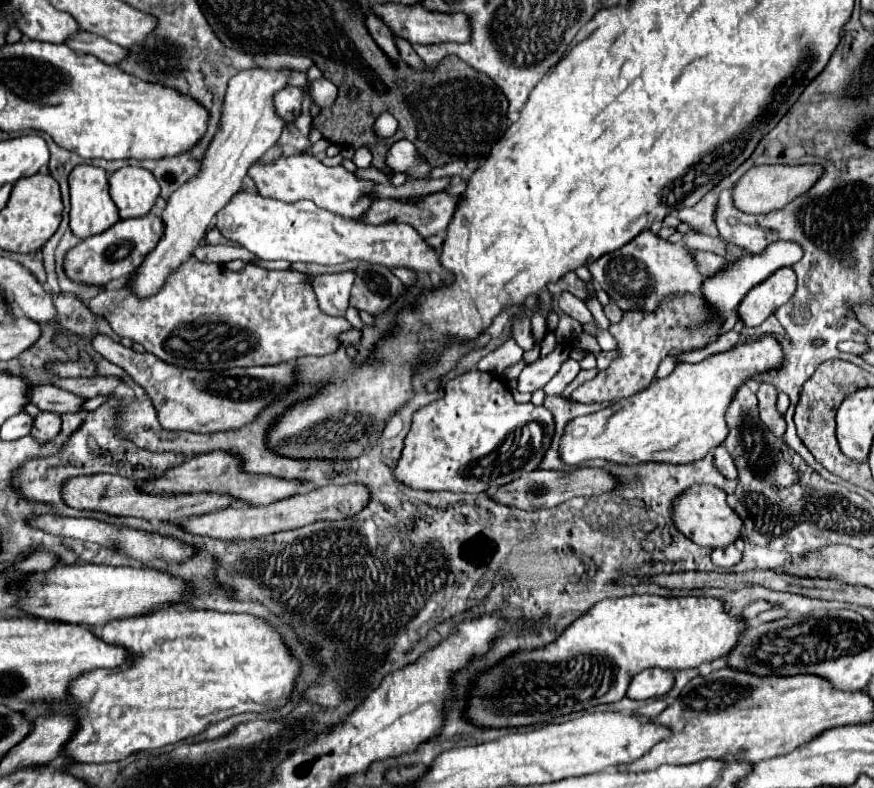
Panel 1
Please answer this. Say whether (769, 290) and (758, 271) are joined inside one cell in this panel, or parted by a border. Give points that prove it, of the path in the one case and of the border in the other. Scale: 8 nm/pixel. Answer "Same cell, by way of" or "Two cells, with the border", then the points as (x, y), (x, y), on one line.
Two cells, with the border (737, 310), (738, 305), (744, 300), (750, 289), (767, 280), (778, 269), (793, 266)

